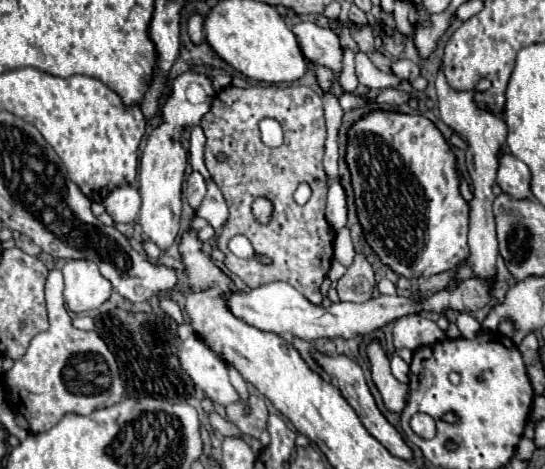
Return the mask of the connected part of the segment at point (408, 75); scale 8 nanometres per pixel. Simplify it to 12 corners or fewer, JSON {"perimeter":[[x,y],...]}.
{"perimeter":[[399,59],[392,65],[398,79],[420,77],[420,68],[410,59]]}

